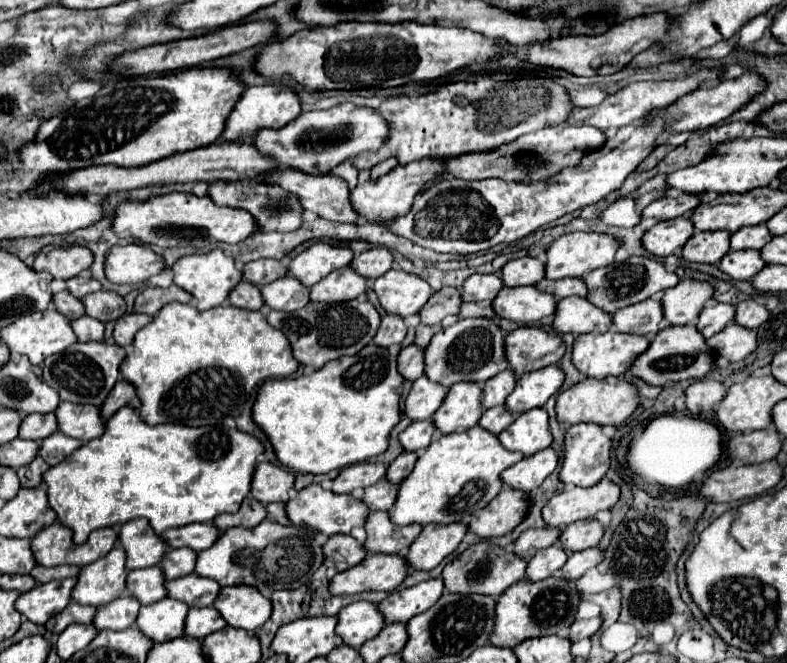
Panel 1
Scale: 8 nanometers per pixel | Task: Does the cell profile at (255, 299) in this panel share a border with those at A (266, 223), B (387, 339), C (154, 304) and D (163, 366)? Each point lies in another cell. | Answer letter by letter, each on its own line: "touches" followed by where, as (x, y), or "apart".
A: apart
B: apart
C: apart
D: touches (244, 308)

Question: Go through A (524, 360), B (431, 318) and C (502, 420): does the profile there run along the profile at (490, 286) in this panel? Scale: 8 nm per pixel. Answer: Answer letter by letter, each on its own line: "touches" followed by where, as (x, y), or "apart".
A: apart
B: touches (460, 295)
C: apart

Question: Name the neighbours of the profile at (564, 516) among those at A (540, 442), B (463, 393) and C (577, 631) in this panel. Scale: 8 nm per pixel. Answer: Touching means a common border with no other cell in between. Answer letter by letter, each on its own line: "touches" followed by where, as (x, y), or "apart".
A: apart
B: apart
C: apart

